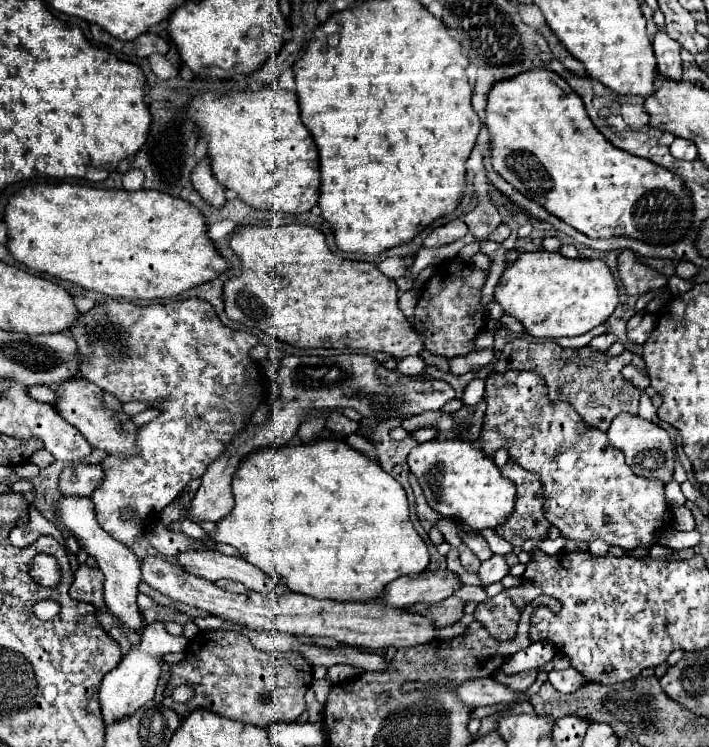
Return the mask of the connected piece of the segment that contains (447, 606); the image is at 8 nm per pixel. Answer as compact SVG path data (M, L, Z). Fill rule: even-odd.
M449 597L449 599L445 599L445 601L439 601L439 603L431 605L423 615L425 615L427 619L431 619L433 625L445 627L445 625L453 625L453 623L455 623L455 621L453 621L455 615L457 615L457 617L463 615L463 605L465 605L465 601L461 601L461 599L457 599L457 597Z

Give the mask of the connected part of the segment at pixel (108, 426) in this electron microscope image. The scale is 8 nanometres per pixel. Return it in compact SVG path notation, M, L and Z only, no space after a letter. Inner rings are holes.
M81 377L67 379L65 383L55 385L53 391L57 395L55 405L53 405L57 409L57 413L65 421L69 421L73 427L77 427L93 447L97 447L101 451L109 451L111 455L133 455L137 427L131 425L129 417L121 411L119 399L101 391L97 385L93 385Z

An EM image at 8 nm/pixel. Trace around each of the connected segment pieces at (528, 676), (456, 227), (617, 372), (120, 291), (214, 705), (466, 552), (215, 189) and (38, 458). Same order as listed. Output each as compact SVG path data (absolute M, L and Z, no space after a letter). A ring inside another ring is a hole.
M501 669L493 675L495 681L499 681L501 685L509 687L509 689L515 689L515 691L525 691L529 687L529 683L533 683L533 679L537 677L537 669L535 671L521 671L517 675L507 675L503 673Z
M461 219L449 221L447 225L433 229L424 240L423 248L439 248L441 246L456 242L461 239L469 228Z
M513 339L503 347L499 361L495 363L495 371L497 373L509 370L537 372L545 378L548 397L551 401L571 403L589 427L607 431L611 421L621 411L637 415L637 409L639 409L641 391L637 387L633 387L627 379L623 379L623 375L621 375L621 369L625 365L629 365L631 355L633 355L631 351L623 351L617 357L609 357L609 355L593 351L589 347L565 349L553 341L533 343L527 339Z
M35 183L35 185L25 185L21 189L17 189L5 205L5 217L3 217L5 225L7 225L7 251L23 265L27 265L33 271L39 273L49 273L57 279L65 279L71 281L83 289L89 291L97 291L97 293L105 293L109 297L123 297L123 299L169 299L169 297L177 297L181 291L187 291L195 285L201 285L205 281L211 281L215 277L219 277L225 269L227 269L227 261L215 251L211 239L207 237L207 225L203 215L187 201L161 193L161 191L151 191L151 189L139 189L139 191L125 191L125 189L97 189L97 187L89 187L89 185L71 185L71 183Z
M201 631L193 641L189 641L187 657L181 663L175 663L171 667L171 679L169 679L167 689L165 689L163 705L173 709L181 717L189 715L189 711L193 711L197 707L203 707L203 709L209 709L209 711L219 713L223 717L235 719L235 721L251 723L257 727L269 727L269 723L277 723L277 721L293 723L299 719L299 715L305 711L303 695L309 689L311 681L313 681L313 667L297 651L267 653L267 651L253 647L253 643L249 643L249 639L241 633L235 633L235 631ZM179 685L189 685L195 691L193 699L189 699L187 703L175 703L171 699L171 693Z
M465 545L459 547L459 553L461 553L461 565L465 567L465 571L469 571L469 573L477 573L477 571L479 571L479 565L481 565L479 557L477 557L471 549L467 549Z
M203 159L191 173L191 181L193 187L197 189L197 193L213 207L213 209L221 209L225 205L225 187L221 183L217 183L217 179L211 175L211 167L209 167L209 159Z
M39 449L39 451L35 451L33 455L31 455L31 459L29 459L31 463L35 463L37 467L47 467L47 465L51 465L55 459L53 459L53 455L49 453L49 451L45 451L45 449Z

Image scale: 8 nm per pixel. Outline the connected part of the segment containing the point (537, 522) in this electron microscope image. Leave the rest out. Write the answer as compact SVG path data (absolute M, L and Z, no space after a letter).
M507 461L501 473L517 485L515 509L509 519L497 527L497 535L511 541L513 537L523 539L545 539L549 521L543 517L543 495L541 481L537 475L521 469L515 461Z

